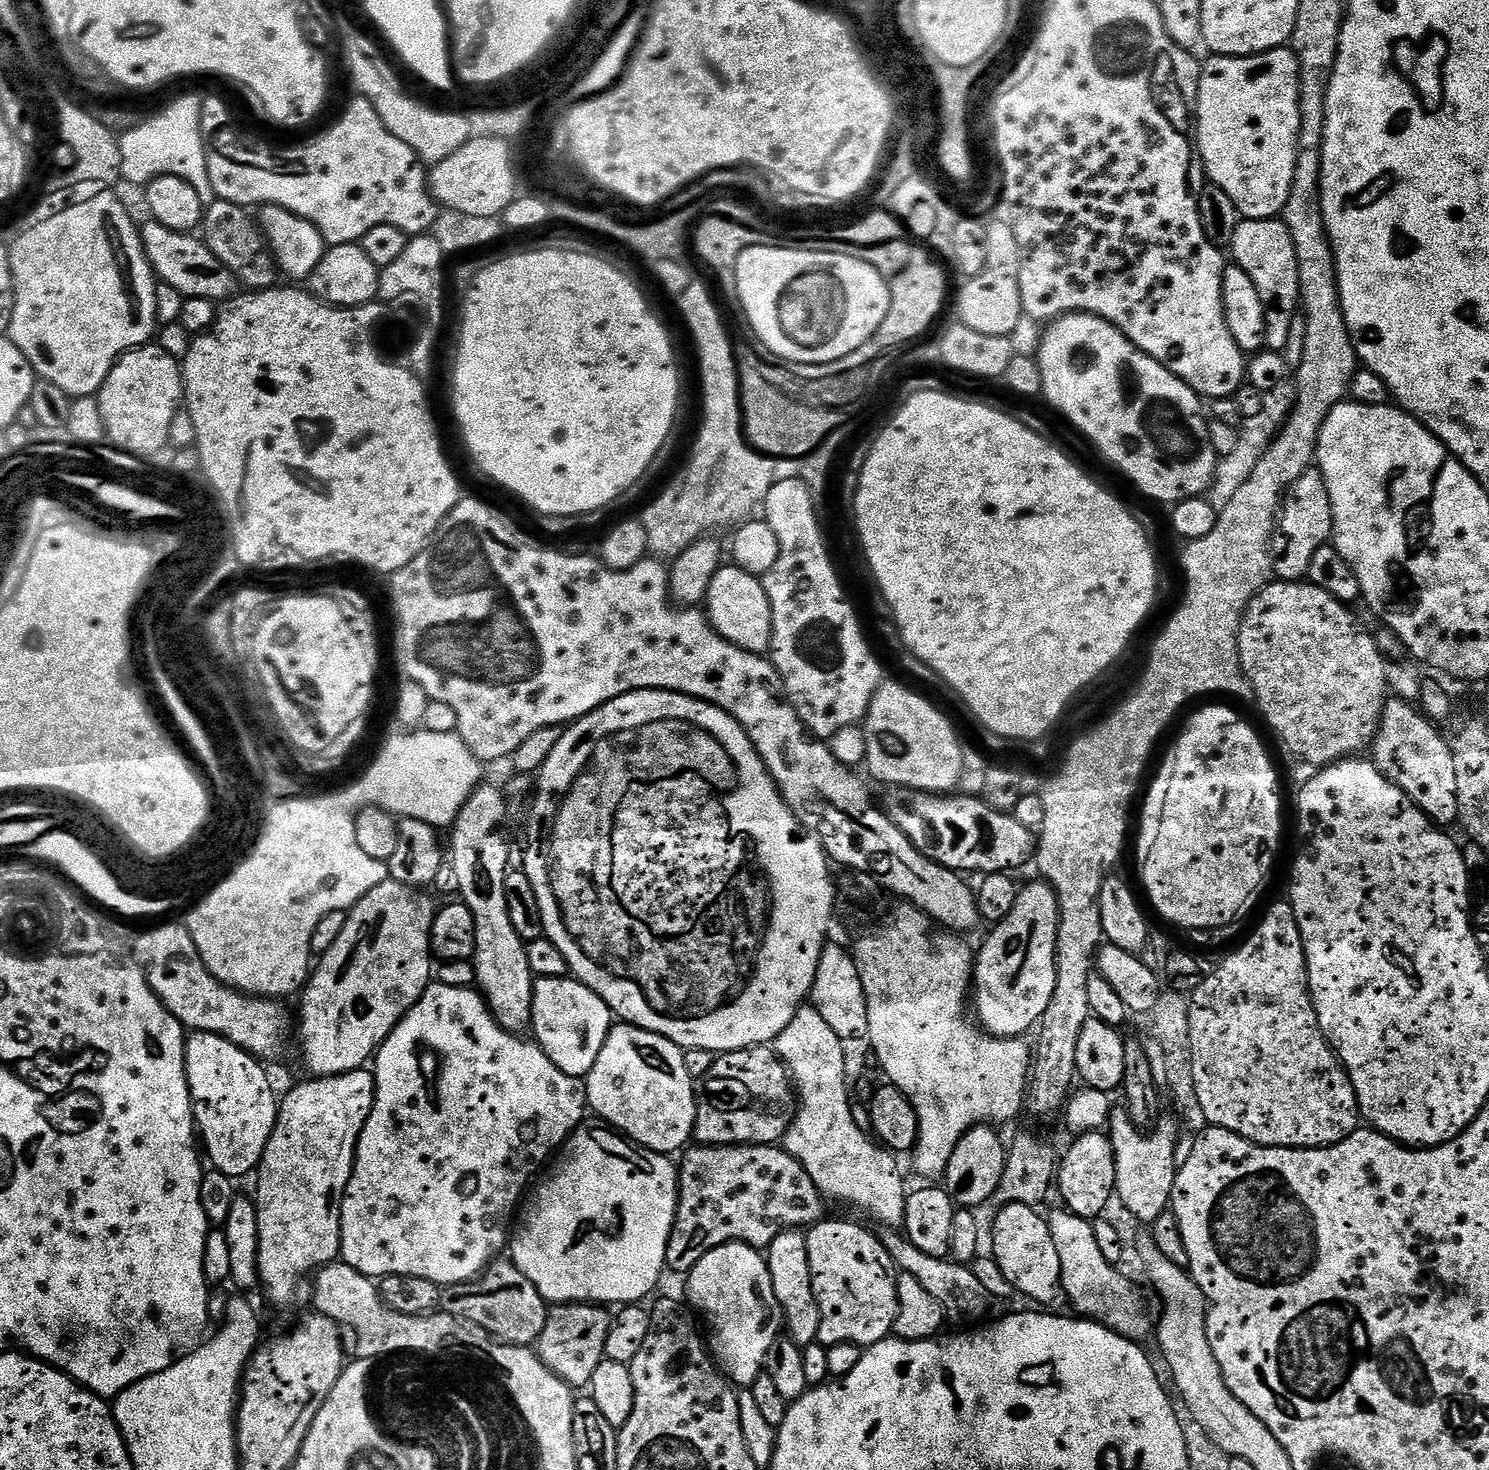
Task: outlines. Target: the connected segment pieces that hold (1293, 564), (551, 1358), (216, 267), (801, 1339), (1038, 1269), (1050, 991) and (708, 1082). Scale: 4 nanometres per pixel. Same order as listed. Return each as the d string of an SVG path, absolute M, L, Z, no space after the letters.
M1313 466L1288 489L1272 537L1272 571L1280 582L1300 582L1310 570L1314 554L1329 543L1332 534L1332 503L1319 468Z
M558 1304L549 1307L546 1326L538 1341L538 1355L545 1366L573 1390L587 1389L594 1370L606 1358L606 1334L610 1334L609 1309L594 1304Z
M149 219L148 224L139 225L140 241L148 259L148 265L159 283L174 286L178 294L190 299L208 299L213 302L232 300L241 291L242 285L218 258L206 247L199 235L187 232L175 232L162 226L154 219Z
M803 1231L783 1232L778 1234L778 1238L774 1238L774 1242L766 1250L770 1282L774 1282L774 1298L778 1298L780 1303L787 1339L801 1346L817 1343L816 1335L820 1325L820 1311L812 1289L810 1254L806 1250L807 1241L807 1235Z
M1008 1204L996 1213L992 1224L992 1249L990 1255L1002 1270L1006 1282L1017 1293L1037 1300L1037 1305L1048 1306L1061 1295L1060 1263L1058 1249L1054 1247L1054 1238L1048 1229L1047 1219L1039 1216L1037 1209L1030 1205Z
M1036 878L1033 884L1024 884L1018 894L1018 902L1014 902L1014 910L1010 910L1010 914L1006 914L1004 921L995 925L991 929L992 933L984 940L980 952L974 956L974 971L972 973L972 987L970 989L970 1004L974 1009L975 1019L981 1028L988 1033L989 1036L1007 1036L1009 1038L1020 1038L1037 1027L1040 1019L1046 1014L1046 1006L1050 1006L1050 997L1054 995L1054 982L1056 981L1056 939L1058 938L1058 922L1060 921L1060 907L1058 906L1058 898L1056 892L1043 879Z
M761 1046L758 1048L747 1048L746 1050L738 1050L737 1052L726 1052L717 1055L713 1059L710 1070L702 1077L698 1084L696 1094L696 1131L694 1140L697 1145L702 1144L776 1144L783 1141L784 1135L788 1132L792 1120L796 1116L798 1107L798 1097L788 1069L784 1067L784 1063L780 1061L780 1057L776 1055L771 1047Z

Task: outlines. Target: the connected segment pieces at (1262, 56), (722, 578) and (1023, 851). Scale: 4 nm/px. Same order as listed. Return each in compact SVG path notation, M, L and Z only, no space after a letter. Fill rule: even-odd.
M1291 47L1275 48L1269 52L1259 52L1257 56L1209 55L1203 61L1198 82L1196 99L1196 144L1200 148L1200 160L1204 164L1204 175L1213 185L1226 192L1234 202L1239 215L1246 220L1270 220L1279 217L1290 198L1290 186L1294 182L1296 152L1300 148L1300 63Z
M721 566L714 574L714 582L710 582L706 615L716 632L743 652L764 654L771 649L772 611L761 577L746 574L746 570L735 566Z
M896 788L894 794L890 795L885 807L892 824L899 826L900 829L910 838L912 844L916 845L918 851L926 858L930 858L934 862L938 862L944 868L948 868L952 872L961 874L969 874L968 872L980 872L979 874L987 874L989 872L1006 872L1009 874L1015 873L1015 868L1020 868L1024 863L1031 861L1036 855L1036 846L1038 843L1038 836L1033 829L1022 826L1022 822L1018 822L1015 814L1010 812L995 812L995 810L988 805L987 800L976 796L956 796L957 794L937 794L931 792L918 791L914 788Z

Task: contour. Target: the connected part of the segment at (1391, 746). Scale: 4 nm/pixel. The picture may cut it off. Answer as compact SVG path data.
M1389 698L1384 702L1380 728L1376 731L1375 741L1370 748L1370 759L1385 778L1398 785L1405 796L1409 796L1432 819L1433 824L1449 826L1448 824L1455 825L1459 821L1457 775L1454 774L1451 743L1447 739L1444 741L1443 734L1436 728L1439 727L1415 703Z

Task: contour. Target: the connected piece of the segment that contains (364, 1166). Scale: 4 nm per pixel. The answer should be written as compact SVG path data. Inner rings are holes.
M439 982L429 983L415 1006L400 1019L398 1026L394 1026L394 1030L386 1037L374 1057L374 1065L376 1064L374 1106L360 1135L356 1147L356 1164L352 1168L348 1188L344 1191L344 1201L340 1203L340 1256L343 1263L369 1278L413 1276L447 1286L475 1280L503 1253L500 1252L503 1248L505 1251L510 1240L510 1225L518 1212L516 1203L519 1202L520 1195L522 1200L526 1189L533 1183L532 1175L536 1171L539 1173L549 1163L553 1153L563 1148L565 1140L572 1135L576 1127L584 1123L586 1113L589 1111L588 1089L585 1081L579 1076L571 1076L558 1070L558 1066L550 1062L550 1058L540 1049L539 1044L531 1039L528 1039L529 1041L520 1039L524 1038L517 1033L508 1032L493 1018L492 1011L489 1010L488 1004L479 991L472 988L446 986Z

